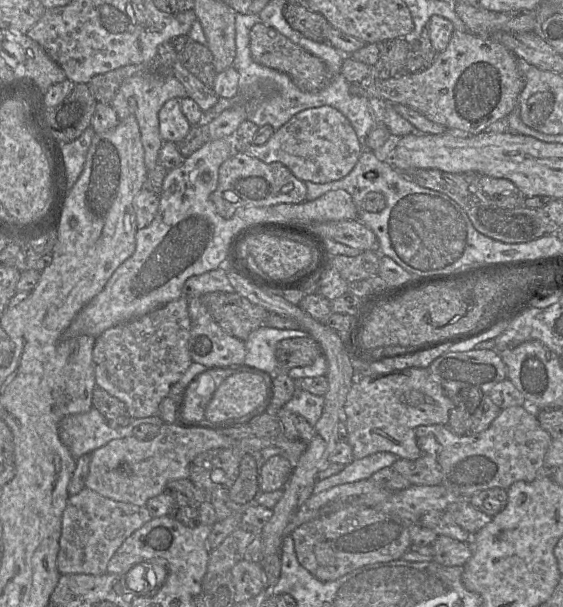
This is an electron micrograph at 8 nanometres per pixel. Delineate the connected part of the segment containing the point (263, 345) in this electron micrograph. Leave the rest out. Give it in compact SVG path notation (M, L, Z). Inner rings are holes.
M261 326L254 330L245 341L246 356L242 364L258 370L279 373L279 364L275 356L276 344L286 338L308 335L303 329L277 329Z

